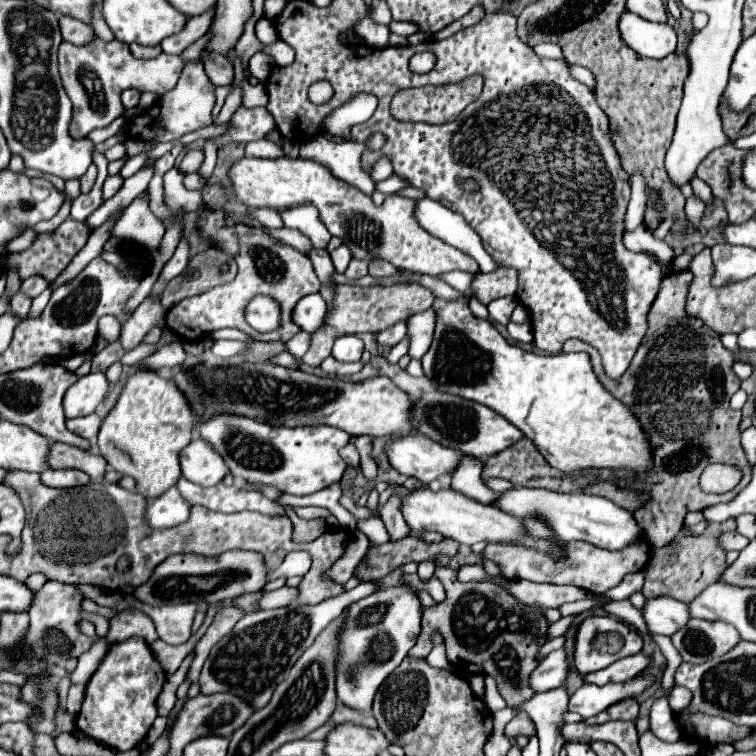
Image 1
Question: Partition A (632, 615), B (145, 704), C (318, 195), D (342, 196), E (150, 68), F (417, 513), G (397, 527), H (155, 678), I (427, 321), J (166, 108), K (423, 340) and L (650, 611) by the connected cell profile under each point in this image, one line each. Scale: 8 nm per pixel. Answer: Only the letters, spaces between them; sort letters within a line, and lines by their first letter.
A
B H
C D
E
F
G
I K
J
L

